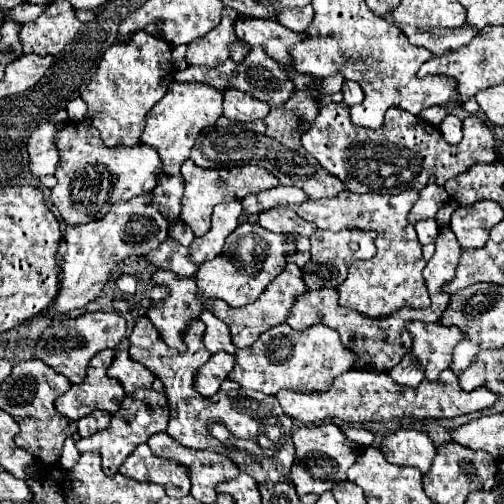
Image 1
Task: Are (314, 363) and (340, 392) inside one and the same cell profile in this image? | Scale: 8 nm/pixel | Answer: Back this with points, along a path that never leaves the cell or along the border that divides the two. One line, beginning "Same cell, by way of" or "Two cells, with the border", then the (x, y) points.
Two cells, with the border (276, 396), (283, 389), (301, 393), (327, 392), (338, 376), (342, 376), (344, 372), (355, 368)

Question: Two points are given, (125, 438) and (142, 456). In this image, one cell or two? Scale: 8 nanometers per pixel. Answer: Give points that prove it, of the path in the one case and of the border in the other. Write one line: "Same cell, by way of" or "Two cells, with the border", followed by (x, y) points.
Two cells, with the border (119, 473), (119, 467), (125, 462), (125, 459), (139, 445), (147, 443)

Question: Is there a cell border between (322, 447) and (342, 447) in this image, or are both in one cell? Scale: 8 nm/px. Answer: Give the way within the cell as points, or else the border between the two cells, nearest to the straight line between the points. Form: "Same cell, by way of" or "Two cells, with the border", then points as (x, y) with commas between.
Same cell, by way of (332, 448)

